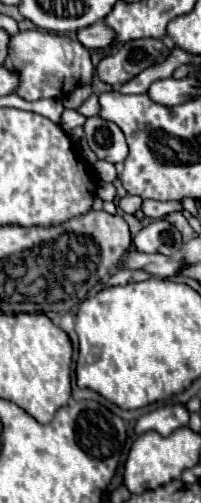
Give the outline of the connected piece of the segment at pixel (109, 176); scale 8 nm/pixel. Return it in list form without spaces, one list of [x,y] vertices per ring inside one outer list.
[[[99,160],[99,162],[95,164],[95,170],[99,172],[99,176],[101,176],[103,180],[115,180],[115,178],[117,178],[117,172],[115,172],[115,166],[113,166],[111,162],[105,162],[105,160]]]

